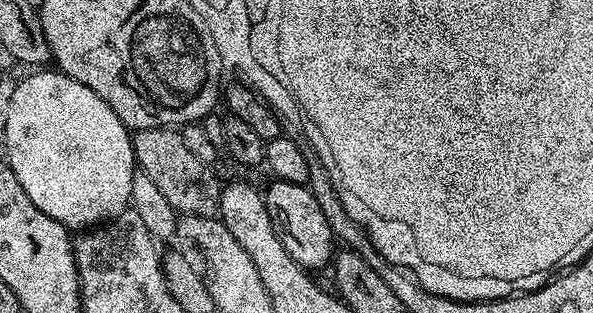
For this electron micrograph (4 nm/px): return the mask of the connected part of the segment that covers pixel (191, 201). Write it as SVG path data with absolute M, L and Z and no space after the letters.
M140 128L132 135L131 144L138 171L144 172L149 182L165 194L176 213L184 216L215 216L218 213L221 180L185 147L175 128Z

